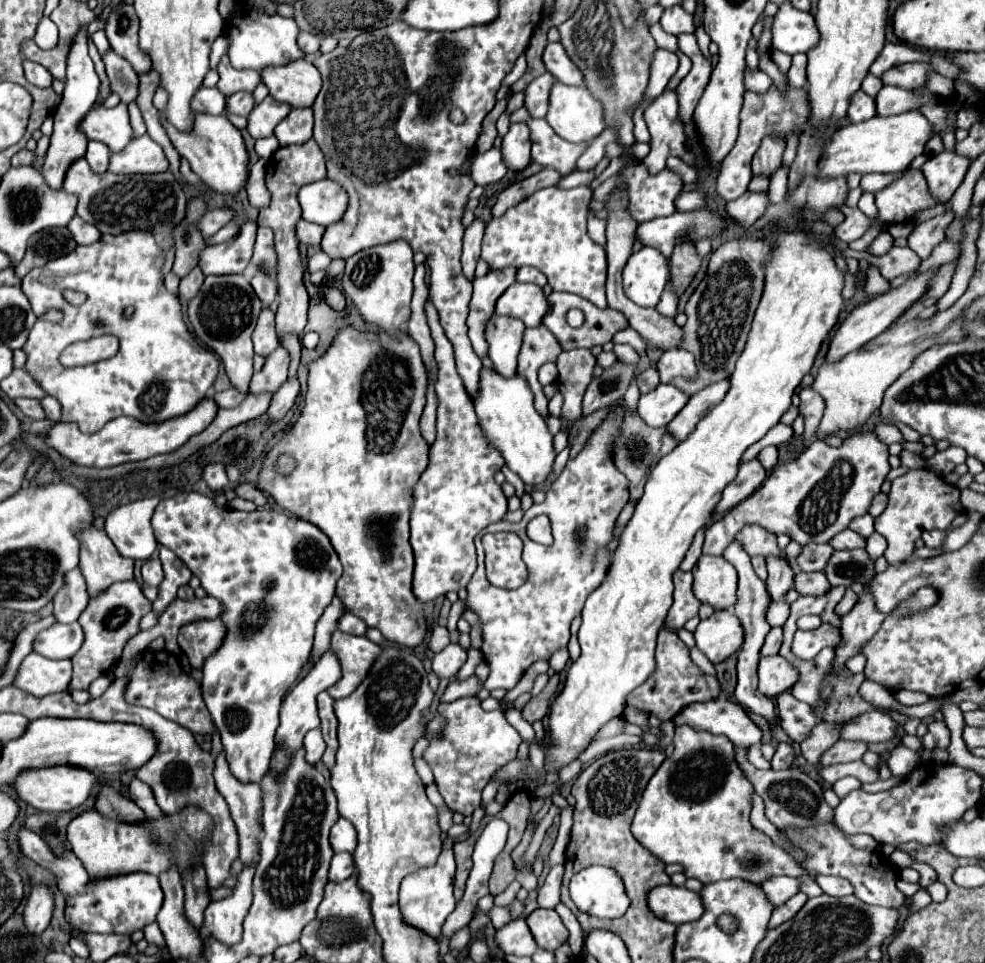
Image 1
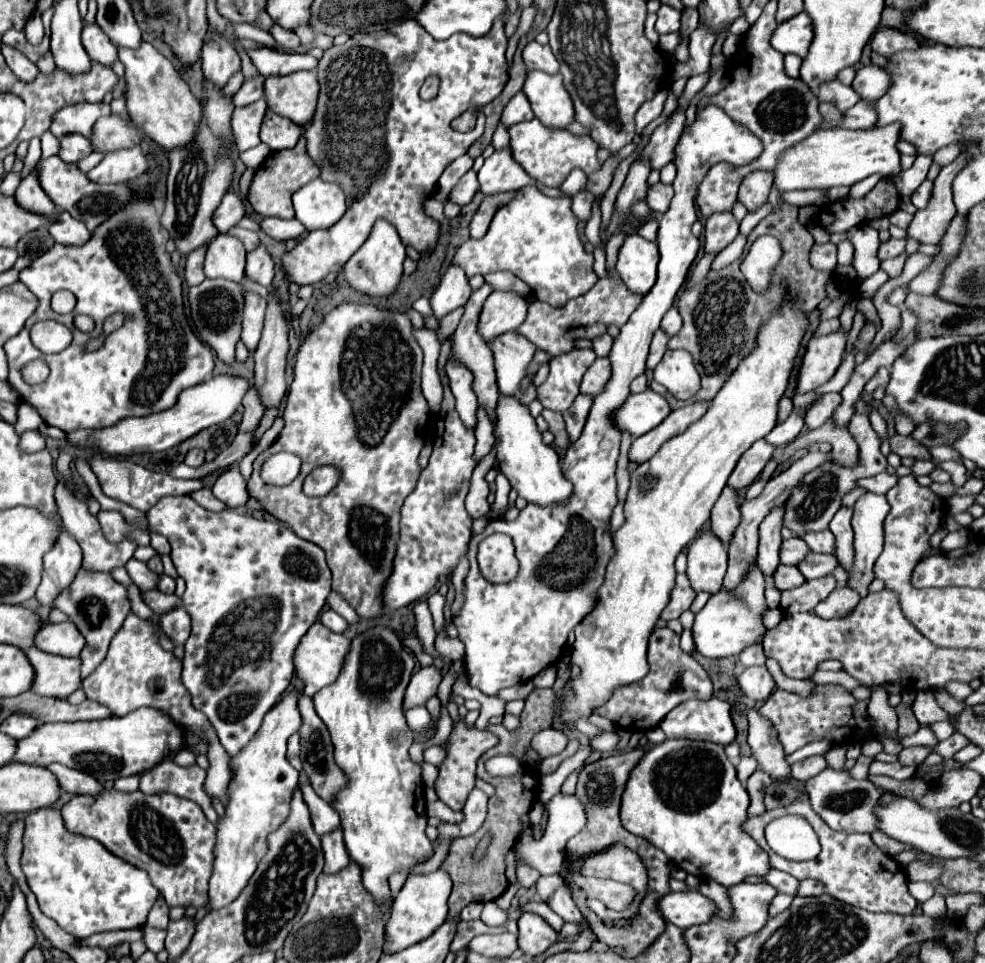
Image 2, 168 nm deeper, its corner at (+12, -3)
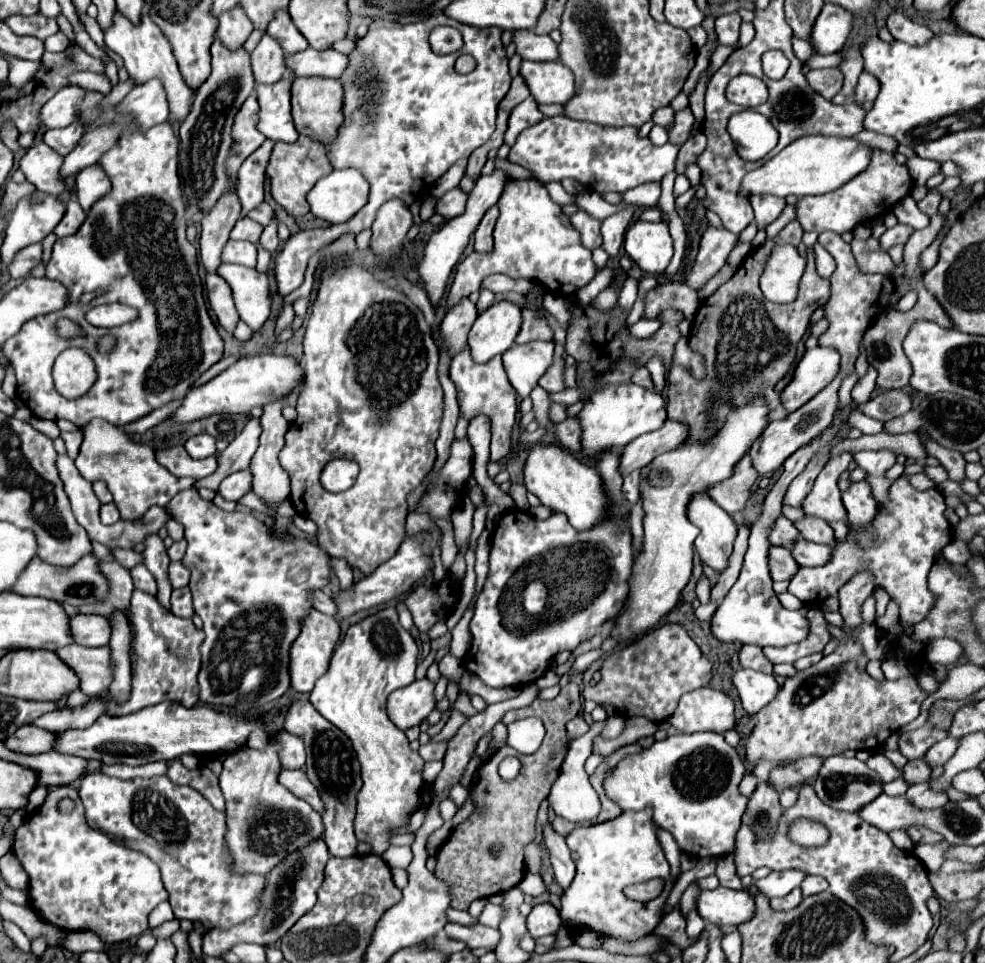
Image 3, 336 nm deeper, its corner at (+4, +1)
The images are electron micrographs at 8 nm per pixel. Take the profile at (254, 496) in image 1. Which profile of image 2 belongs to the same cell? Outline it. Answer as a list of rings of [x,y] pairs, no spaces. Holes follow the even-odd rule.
[[[232,468],[228,472],[224,472],[212,486],[212,494],[224,502],[228,508],[236,508],[236,506],[244,506],[248,502],[248,490],[246,490],[246,482],[240,474],[238,468]]]

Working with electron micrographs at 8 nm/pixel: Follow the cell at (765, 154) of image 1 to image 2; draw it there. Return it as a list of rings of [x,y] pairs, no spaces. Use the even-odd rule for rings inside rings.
[[[752,172],[748,178],[744,178],[738,200],[748,208],[748,212],[754,212],[768,202],[768,194],[772,188],[770,180],[770,172]]]

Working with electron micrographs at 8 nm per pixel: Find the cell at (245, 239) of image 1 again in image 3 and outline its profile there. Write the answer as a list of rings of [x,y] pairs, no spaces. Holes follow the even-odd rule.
[[[228,240],[222,250],[222,262],[254,268],[256,266],[256,244],[242,242],[242,240],[238,240],[238,242]]]

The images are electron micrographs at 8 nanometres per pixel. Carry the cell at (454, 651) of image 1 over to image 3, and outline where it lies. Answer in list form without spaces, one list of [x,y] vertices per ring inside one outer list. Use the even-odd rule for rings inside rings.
[[[428,678],[416,680],[410,686],[394,690],[388,698],[388,716],[400,728],[418,726],[434,710],[434,682]]]

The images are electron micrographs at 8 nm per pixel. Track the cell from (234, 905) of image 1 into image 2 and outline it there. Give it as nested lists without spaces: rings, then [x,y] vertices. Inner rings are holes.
[[[296,692],[286,694],[262,720],[260,730],[256,732],[256,736],[248,742],[248,746],[230,758],[230,784],[228,784],[228,804],[224,810],[224,816],[218,820],[216,824],[216,846],[214,846],[214,870],[210,876],[210,908],[218,910],[228,906],[240,892],[242,888],[248,884],[250,876],[254,874],[258,862],[264,858],[264,854],[268,852],[268,834],[272,834],[274,830],[280,828],[280,824],[284,824],[284,820],[290,814],[290,800],[292,794],[298,786],[298,772],[288,764],[286,760],[286,740],[298,732],[300,728],[300,712],[296,706]]]

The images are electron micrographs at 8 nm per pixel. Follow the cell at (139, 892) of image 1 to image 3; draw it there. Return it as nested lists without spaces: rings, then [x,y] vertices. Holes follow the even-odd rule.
[[[70,786],[52,790],[44,804],[30,818],[24,818],[16,830],[14,850],[30,876],[32,908],[46,922],[68,932],[106,928],[108,942],[102,940],[104,944],[116,944],[144,934],[150,928],[148,914],[160,902],[168,900],[158,866],[142,852],[116,844],[104,832],[90,828],[78,792]],[[64,798],[76,802],[70,814],[58,810]]]

